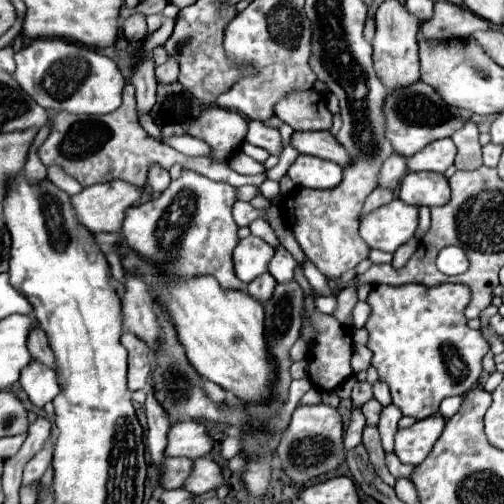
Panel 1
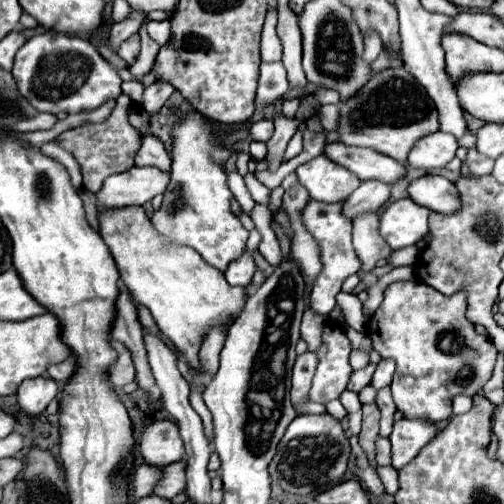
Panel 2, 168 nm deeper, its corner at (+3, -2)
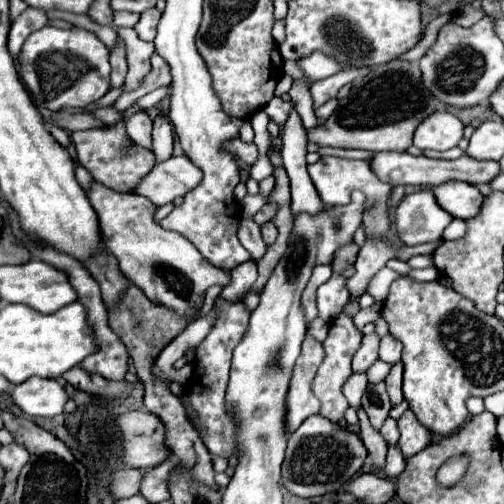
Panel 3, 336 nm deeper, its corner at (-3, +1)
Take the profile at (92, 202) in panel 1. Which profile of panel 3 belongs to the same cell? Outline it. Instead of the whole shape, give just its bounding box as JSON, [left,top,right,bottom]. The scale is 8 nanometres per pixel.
[133,155,203,207]

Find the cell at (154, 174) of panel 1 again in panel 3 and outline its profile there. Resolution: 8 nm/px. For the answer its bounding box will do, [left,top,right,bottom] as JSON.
[125,111,153,149]

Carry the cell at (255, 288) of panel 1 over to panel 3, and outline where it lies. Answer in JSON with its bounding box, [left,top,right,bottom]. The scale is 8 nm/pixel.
[237,217,267,259]

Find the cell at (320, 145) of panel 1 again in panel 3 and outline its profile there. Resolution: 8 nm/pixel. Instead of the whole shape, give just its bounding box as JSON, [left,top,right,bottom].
[371,151,499,187]

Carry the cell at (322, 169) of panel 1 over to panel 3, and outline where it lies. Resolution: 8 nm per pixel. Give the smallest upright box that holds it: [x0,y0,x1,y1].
[309,157,393,239]

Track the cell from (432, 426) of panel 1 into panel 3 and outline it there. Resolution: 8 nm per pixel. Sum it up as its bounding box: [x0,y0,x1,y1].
[399,409,431,457]

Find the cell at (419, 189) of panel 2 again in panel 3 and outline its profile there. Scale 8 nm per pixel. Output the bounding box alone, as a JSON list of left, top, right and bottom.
[433,181,485,219]

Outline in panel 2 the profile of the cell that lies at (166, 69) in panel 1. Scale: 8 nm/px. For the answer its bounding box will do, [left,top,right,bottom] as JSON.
[143,80,173,114]

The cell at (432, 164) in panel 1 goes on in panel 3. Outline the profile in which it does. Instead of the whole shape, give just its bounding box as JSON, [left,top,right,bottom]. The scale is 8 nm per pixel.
[413,111,463,151]

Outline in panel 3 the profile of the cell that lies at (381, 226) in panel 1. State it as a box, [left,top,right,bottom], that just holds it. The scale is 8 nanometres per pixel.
[395,189,453,245]

